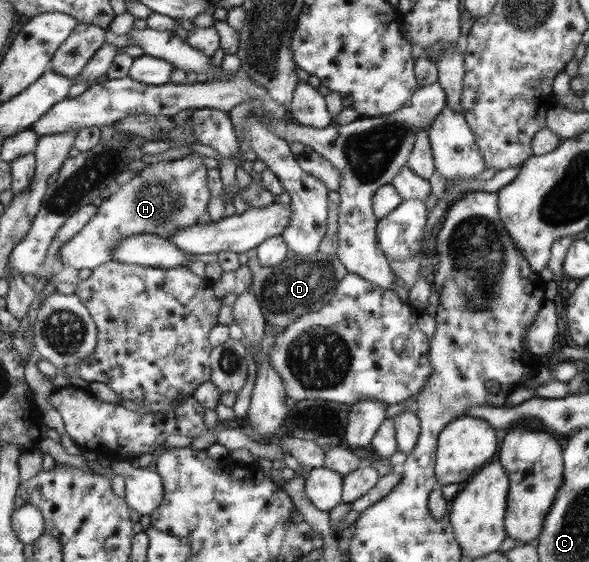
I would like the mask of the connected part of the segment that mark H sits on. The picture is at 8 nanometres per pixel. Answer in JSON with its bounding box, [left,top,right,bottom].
[59,153,211,270]

